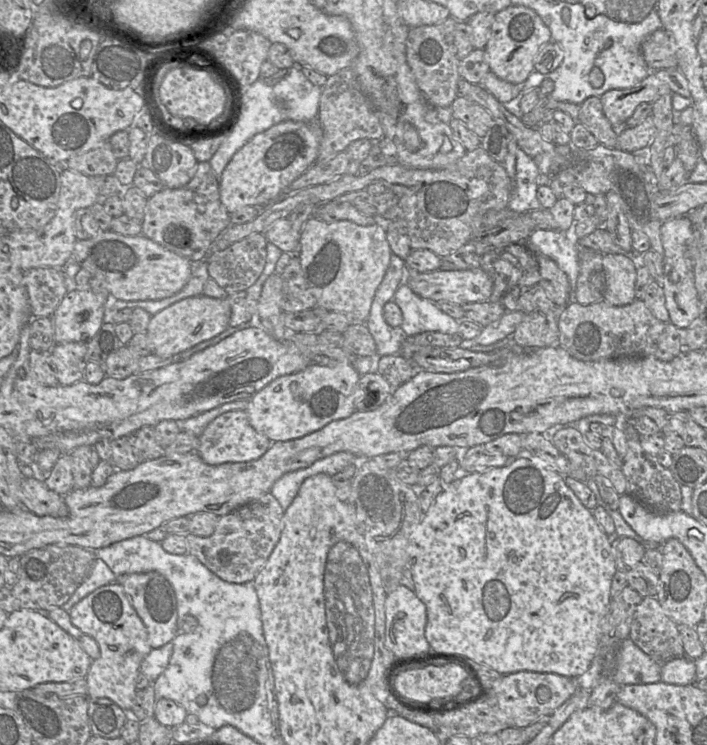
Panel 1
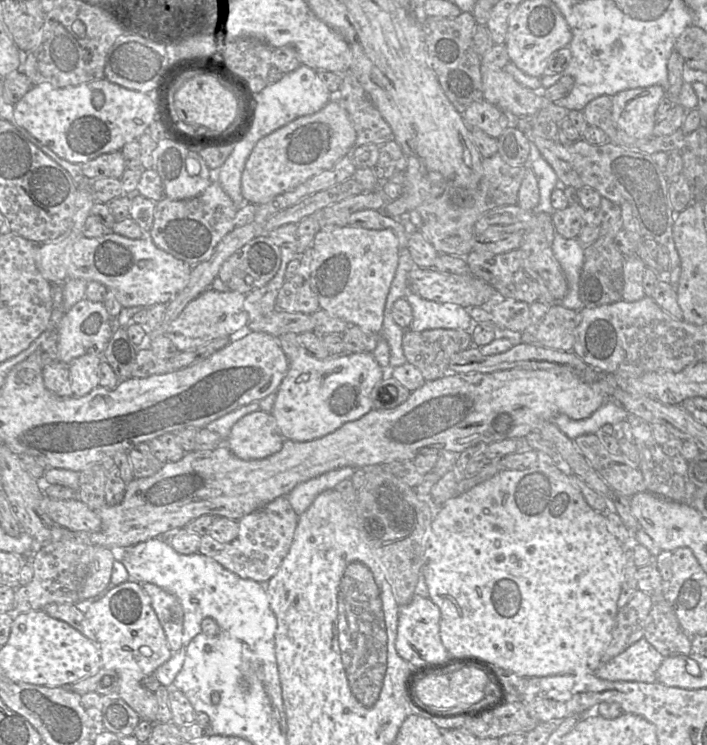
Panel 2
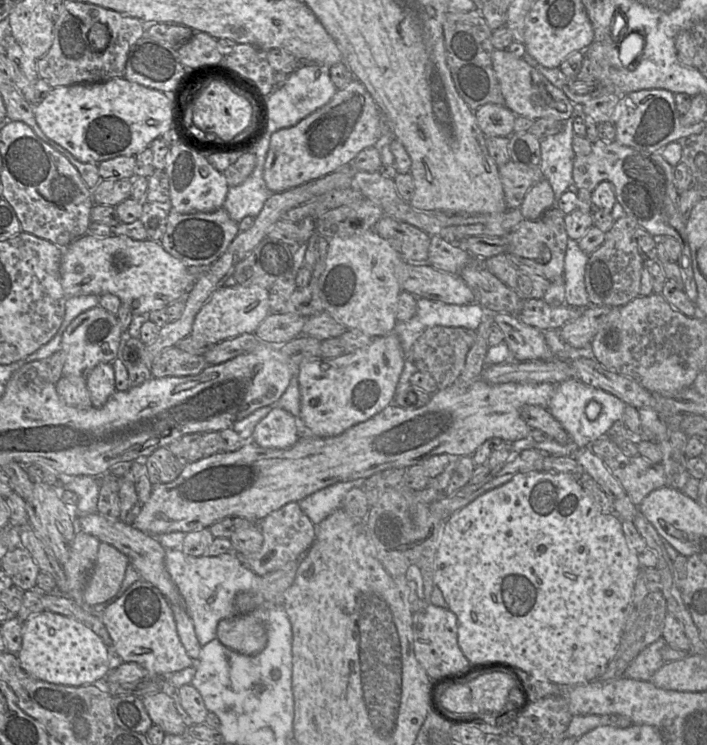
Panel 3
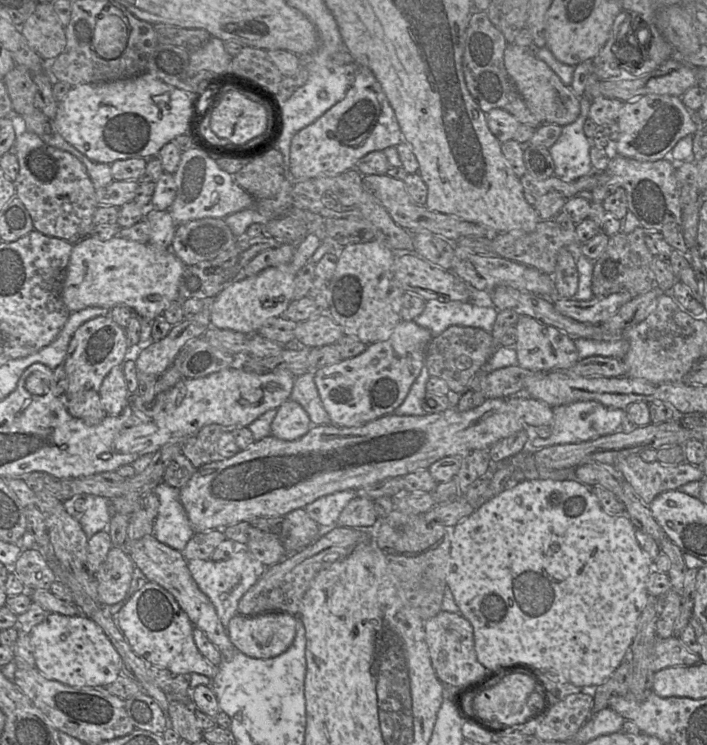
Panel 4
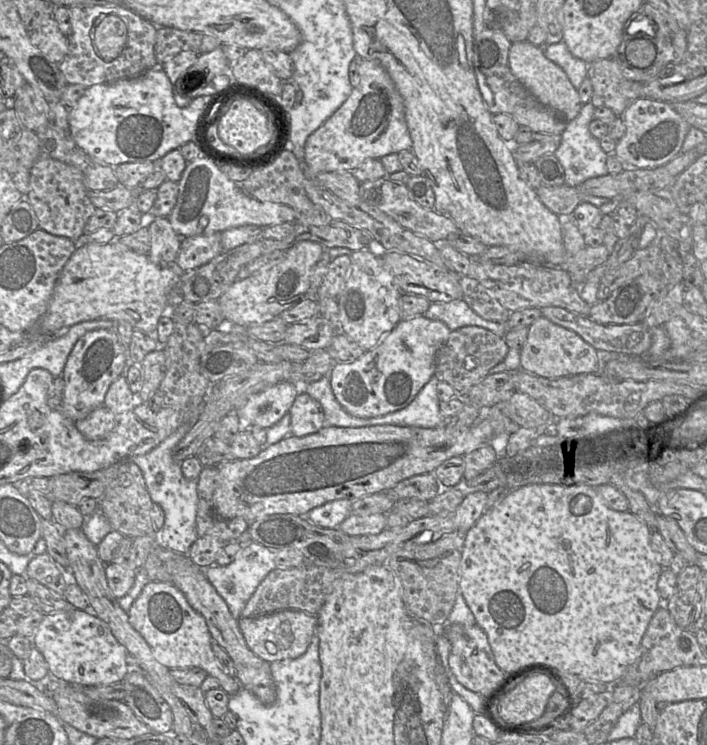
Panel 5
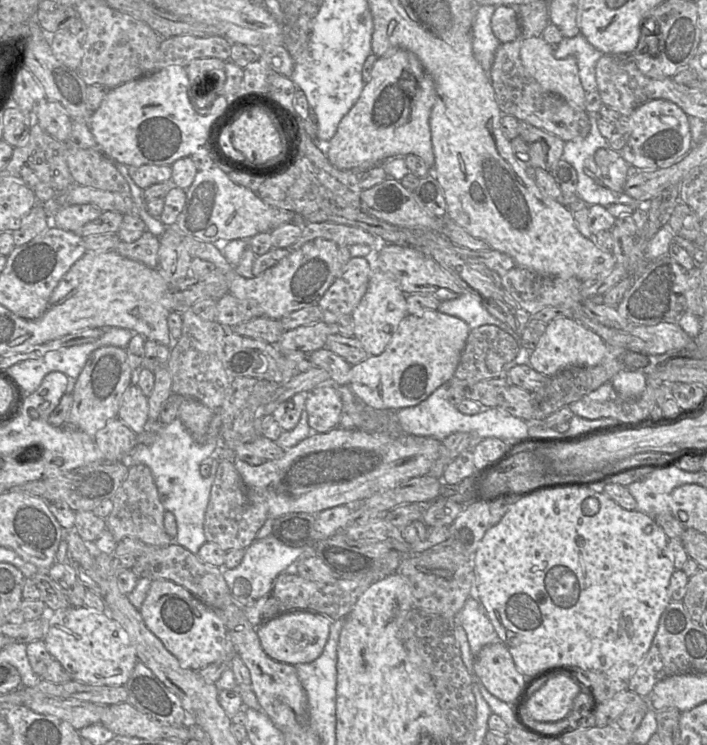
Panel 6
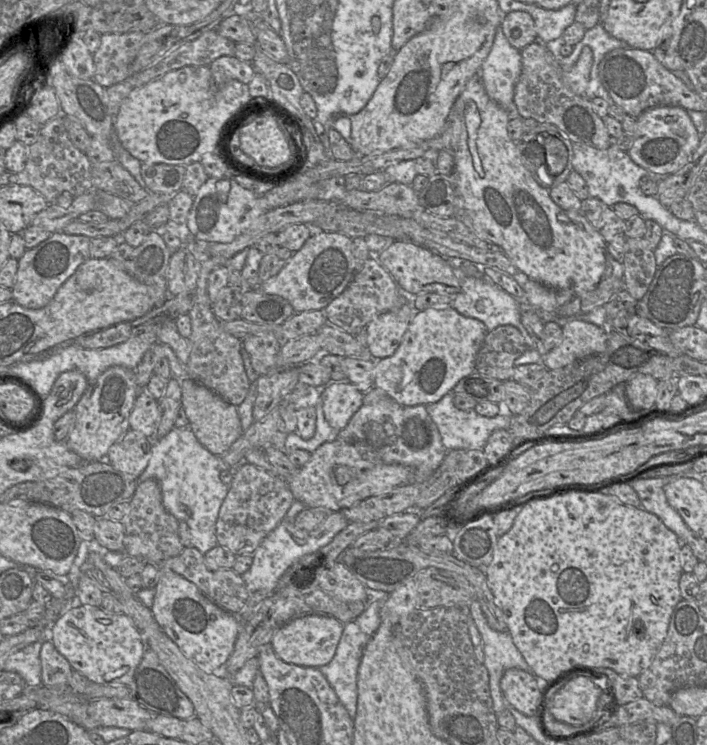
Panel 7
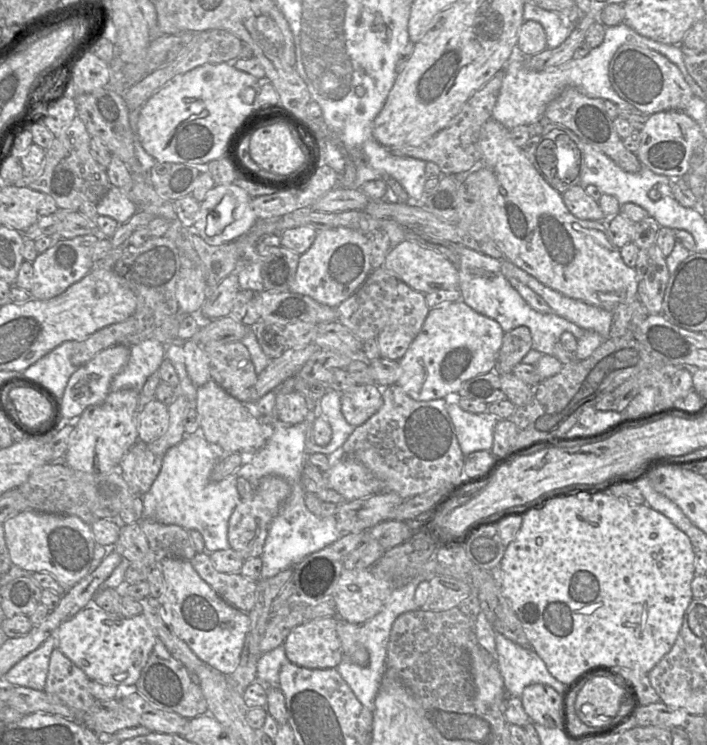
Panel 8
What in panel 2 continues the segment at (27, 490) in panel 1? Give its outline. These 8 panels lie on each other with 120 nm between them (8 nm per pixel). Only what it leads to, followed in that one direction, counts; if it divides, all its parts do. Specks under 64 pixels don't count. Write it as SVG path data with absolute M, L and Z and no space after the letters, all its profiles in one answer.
M44 495L41 509L56 525L70 531L98 532L102 526L97 512L78 499L56 500Z

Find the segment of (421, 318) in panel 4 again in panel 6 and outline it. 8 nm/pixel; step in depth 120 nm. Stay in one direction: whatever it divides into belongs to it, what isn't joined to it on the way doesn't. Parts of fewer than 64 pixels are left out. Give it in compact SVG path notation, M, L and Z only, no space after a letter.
M464 291L458 298L442 301L437 311L463 320L471 330L483 325L494 325L519 340L517 333L509 325L492 316L475 294Z

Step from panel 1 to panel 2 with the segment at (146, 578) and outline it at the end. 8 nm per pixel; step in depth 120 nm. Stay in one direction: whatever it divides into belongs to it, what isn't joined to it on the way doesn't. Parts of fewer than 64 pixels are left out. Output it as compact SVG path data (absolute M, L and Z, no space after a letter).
M142 583L144 591L151 600L151 606L163 628L167 643L172 652L183 648L184 614L177 597L151 583Z

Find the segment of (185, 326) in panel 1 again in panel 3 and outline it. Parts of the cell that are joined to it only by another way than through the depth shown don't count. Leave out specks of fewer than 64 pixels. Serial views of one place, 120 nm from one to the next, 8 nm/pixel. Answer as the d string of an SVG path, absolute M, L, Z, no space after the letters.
M259 285L221 286L211 294L195 316L191 336L216 344L244 333L254 333L269 314L268 289Z

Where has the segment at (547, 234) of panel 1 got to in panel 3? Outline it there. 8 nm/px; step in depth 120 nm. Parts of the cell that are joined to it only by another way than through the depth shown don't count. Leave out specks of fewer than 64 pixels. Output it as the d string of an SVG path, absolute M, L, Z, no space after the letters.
M569 238L565 255L563 281L565 284L565 304L586 308L589 298L585 286L585 269L589 255L582 251L578 241Z

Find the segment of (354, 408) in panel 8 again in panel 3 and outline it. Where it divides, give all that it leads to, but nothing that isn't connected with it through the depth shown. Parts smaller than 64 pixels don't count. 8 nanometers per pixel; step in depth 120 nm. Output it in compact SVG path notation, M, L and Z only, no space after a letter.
M274 407L255 426L251 441L264 448L287 449L301 436L301 424L295 416Z

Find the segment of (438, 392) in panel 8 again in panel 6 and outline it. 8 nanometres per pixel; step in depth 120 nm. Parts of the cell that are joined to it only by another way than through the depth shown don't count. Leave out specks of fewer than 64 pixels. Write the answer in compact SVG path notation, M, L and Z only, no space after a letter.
M437 310L408 314L401 321L383 353L368 356L364 361L352 365L348 386L359 401L373 410L397 411L416 406L453 377L470 331L463 320Z

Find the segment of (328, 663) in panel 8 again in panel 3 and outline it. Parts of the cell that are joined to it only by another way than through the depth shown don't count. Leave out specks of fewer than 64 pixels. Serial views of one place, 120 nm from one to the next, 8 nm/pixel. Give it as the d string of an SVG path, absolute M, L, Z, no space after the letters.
M250 615L222 619L216 638L227 648L248 656L259 654L267 645L265 627Z

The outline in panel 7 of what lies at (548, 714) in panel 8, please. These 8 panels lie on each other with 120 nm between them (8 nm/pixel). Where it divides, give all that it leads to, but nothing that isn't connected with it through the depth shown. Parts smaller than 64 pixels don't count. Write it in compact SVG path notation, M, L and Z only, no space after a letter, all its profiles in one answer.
M510 668L504 672L500 688L509 707L535 717L537 721L542 720L546 687L532 672Z

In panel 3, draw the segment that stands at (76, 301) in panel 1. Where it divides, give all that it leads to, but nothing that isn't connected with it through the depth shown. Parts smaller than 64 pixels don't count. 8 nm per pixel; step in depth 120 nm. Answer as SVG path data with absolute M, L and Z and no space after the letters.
M97 306L78 315L62 335L61 349L65 354L63 365L64 376L87 375L101 363L112 363L117 359L123 331L115 315Z

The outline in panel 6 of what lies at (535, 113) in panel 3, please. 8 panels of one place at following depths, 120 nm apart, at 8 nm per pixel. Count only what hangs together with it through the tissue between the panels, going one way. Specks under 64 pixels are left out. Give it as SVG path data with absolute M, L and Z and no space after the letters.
M541 36L522 40L520 59L526 71L547 91L564 98L575 109L585 110L586 91L574 56L556 59Z

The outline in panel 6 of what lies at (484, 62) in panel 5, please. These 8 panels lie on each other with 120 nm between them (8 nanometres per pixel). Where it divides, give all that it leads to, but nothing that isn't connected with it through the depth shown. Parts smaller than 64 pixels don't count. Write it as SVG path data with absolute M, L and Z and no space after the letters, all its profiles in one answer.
M522 40L501 43L495 52L488 76L495 92L498 106L503 115L513 115L519 121L554 134L567 142L586 137L591 130L591 122L585 110L575 109L564 98L545 90L524 68L520 59Z

